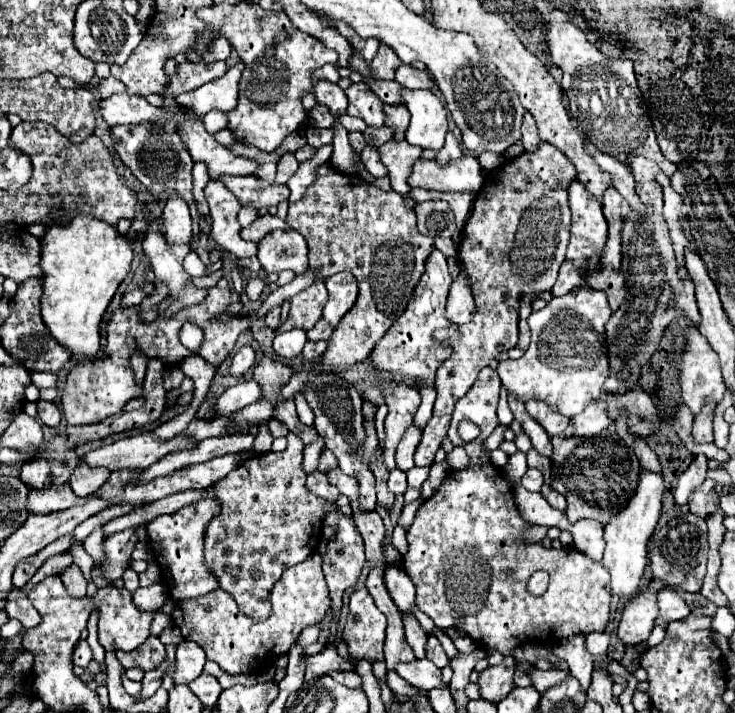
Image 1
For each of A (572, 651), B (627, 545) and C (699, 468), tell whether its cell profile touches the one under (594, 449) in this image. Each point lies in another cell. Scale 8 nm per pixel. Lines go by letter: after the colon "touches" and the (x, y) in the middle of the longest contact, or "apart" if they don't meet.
A: apart
B: touches (629, 501)
C: apart

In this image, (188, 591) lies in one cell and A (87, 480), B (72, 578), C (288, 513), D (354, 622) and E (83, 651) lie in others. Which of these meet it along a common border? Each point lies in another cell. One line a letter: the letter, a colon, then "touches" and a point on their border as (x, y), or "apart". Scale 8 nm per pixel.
A: apart
B: apart
C: touches (205, 533)
D: apart
E: apart

